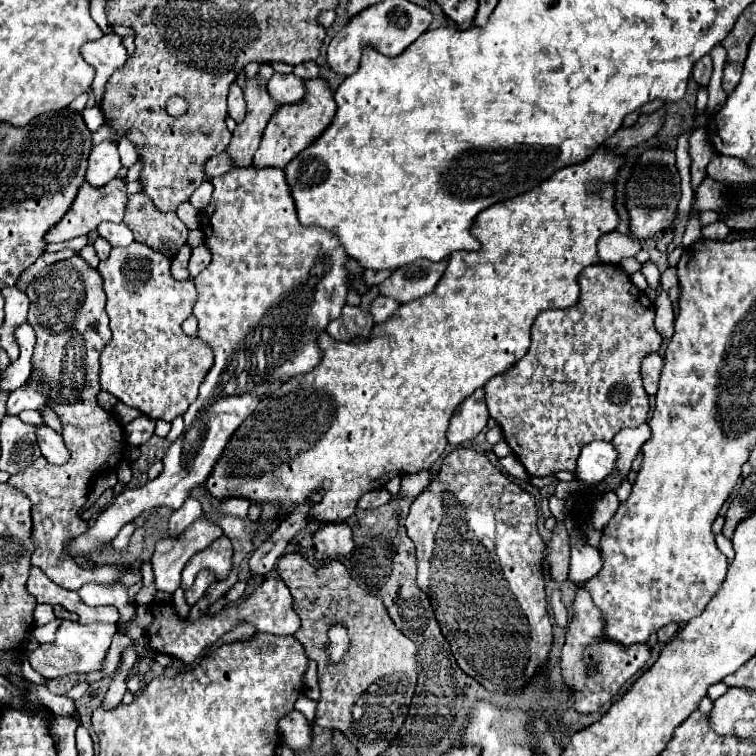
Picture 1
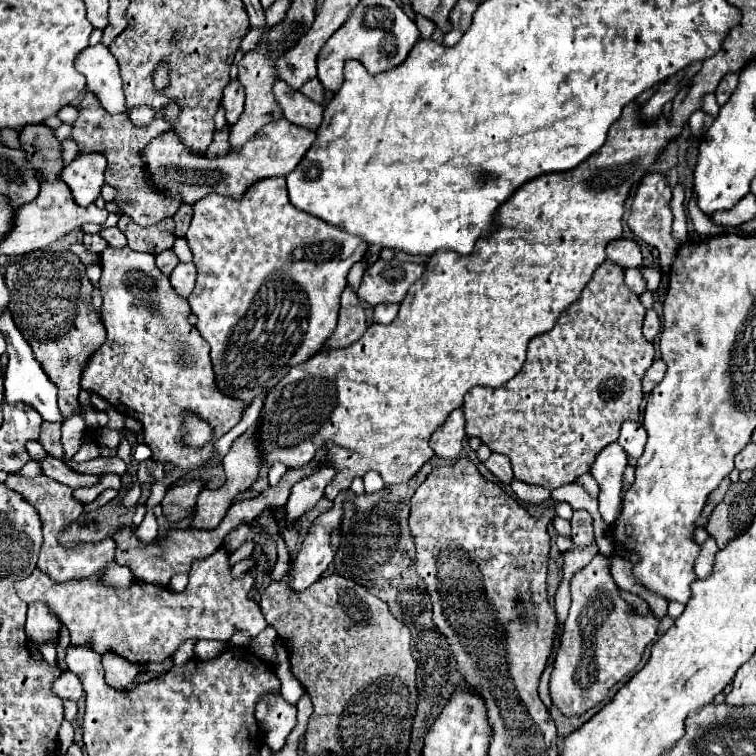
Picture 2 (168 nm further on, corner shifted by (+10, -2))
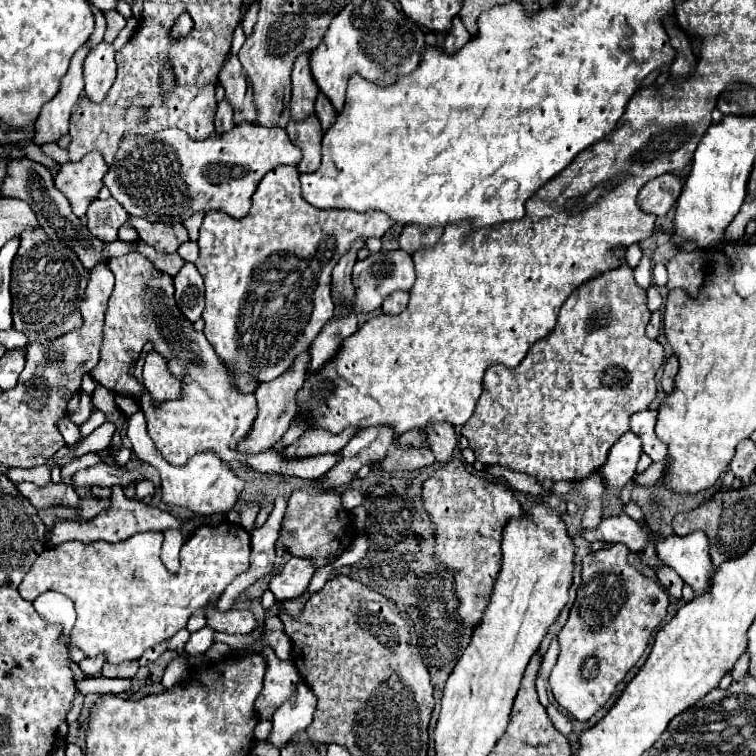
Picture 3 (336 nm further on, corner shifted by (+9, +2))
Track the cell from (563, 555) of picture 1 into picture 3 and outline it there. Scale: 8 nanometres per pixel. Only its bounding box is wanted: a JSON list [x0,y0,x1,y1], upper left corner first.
[547,704,572,735]

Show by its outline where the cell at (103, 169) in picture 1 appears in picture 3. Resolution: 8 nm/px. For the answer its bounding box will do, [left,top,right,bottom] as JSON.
[54,151,108,217]

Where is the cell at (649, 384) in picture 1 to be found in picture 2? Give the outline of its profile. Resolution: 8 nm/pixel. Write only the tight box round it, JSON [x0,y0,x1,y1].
[643,359,665,395]

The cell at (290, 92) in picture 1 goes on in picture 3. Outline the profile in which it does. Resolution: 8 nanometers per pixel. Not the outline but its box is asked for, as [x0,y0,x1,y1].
[286,117,322,173]

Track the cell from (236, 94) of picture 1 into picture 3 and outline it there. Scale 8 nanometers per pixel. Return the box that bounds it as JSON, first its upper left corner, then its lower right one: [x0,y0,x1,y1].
[218,53,258,123]

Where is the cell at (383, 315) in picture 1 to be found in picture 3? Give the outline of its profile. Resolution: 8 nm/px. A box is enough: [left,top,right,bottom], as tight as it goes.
[382,291,410,315]

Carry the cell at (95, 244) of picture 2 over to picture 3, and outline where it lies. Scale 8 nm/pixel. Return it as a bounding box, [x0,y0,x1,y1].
[86,199,128,243]

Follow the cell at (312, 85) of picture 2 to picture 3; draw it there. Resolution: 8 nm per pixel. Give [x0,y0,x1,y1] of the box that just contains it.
[314,95,336,133]

